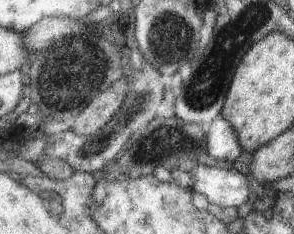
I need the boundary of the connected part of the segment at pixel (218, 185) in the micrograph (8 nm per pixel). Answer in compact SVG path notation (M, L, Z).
M198 166L192 180L194 192L204 194L210 204L224 208L238 208L250 198L250 194L254 194L248 176L236 168Z

